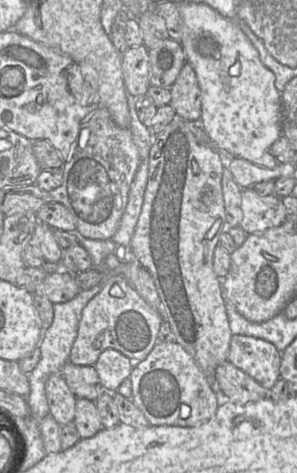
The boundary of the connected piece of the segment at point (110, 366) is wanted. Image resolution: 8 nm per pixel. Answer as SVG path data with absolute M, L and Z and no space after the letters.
M112 348L105 349L94 364L101 385L108 392L116 392L134 366L131 359Z

